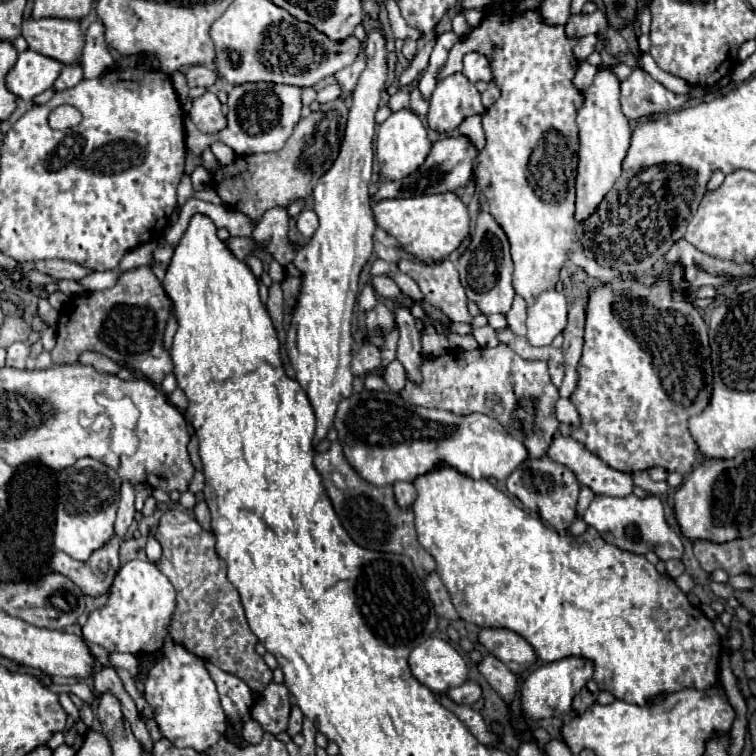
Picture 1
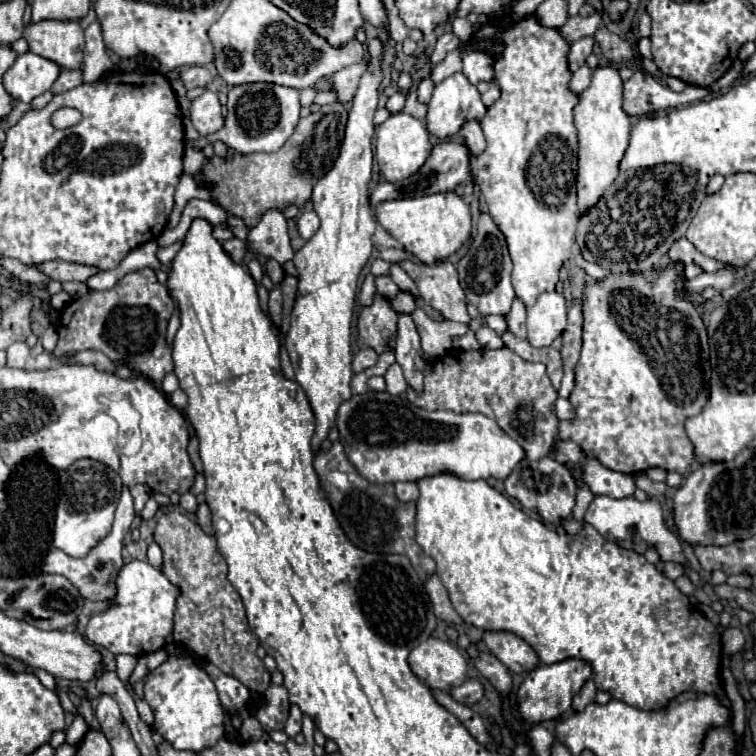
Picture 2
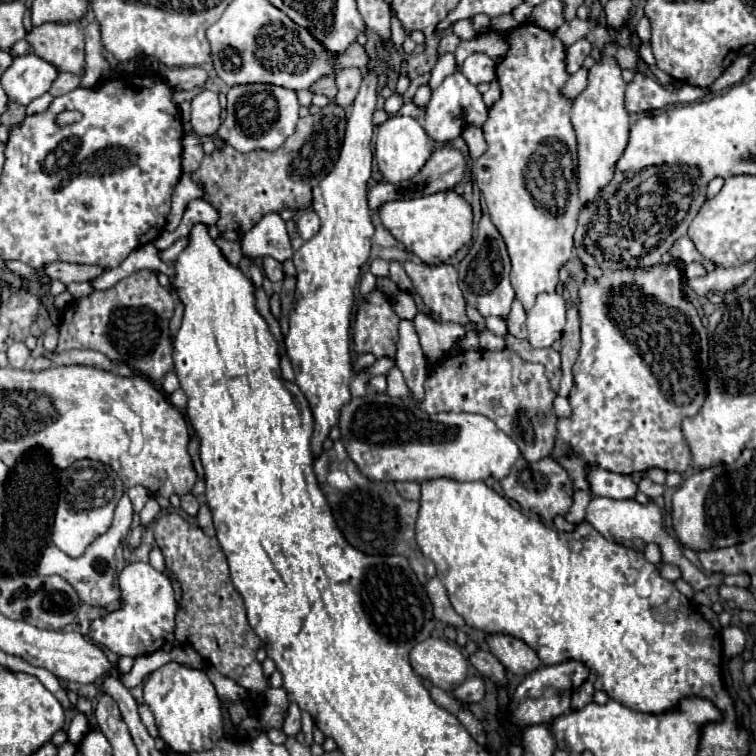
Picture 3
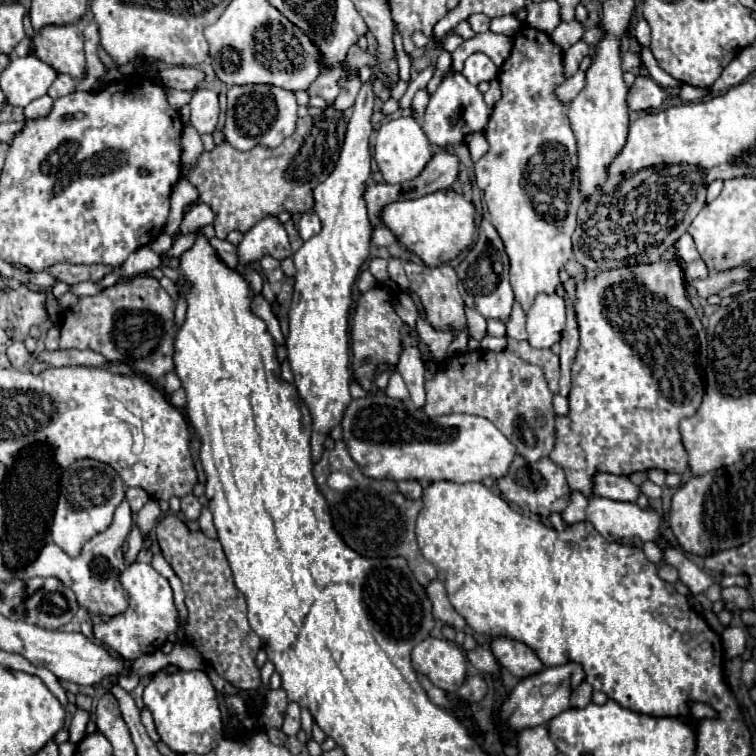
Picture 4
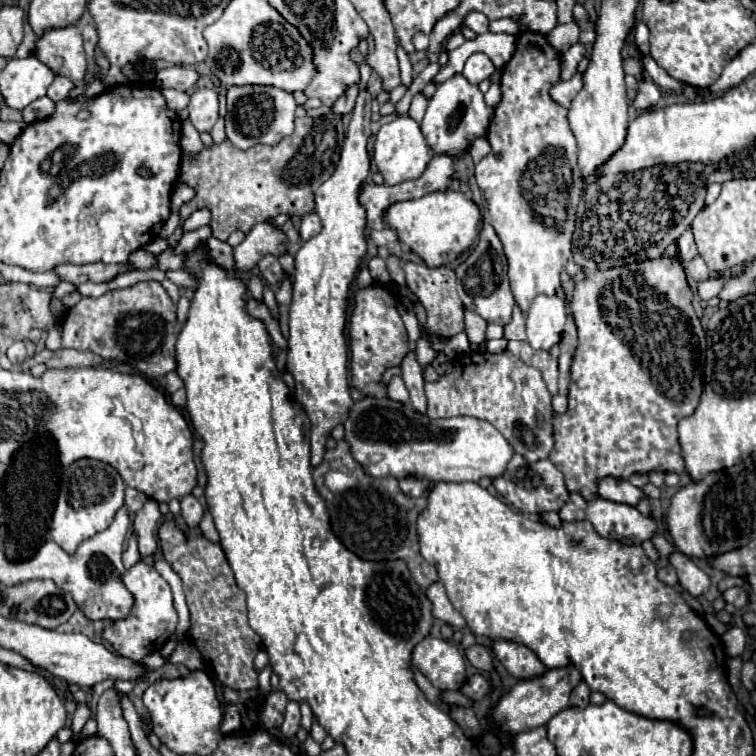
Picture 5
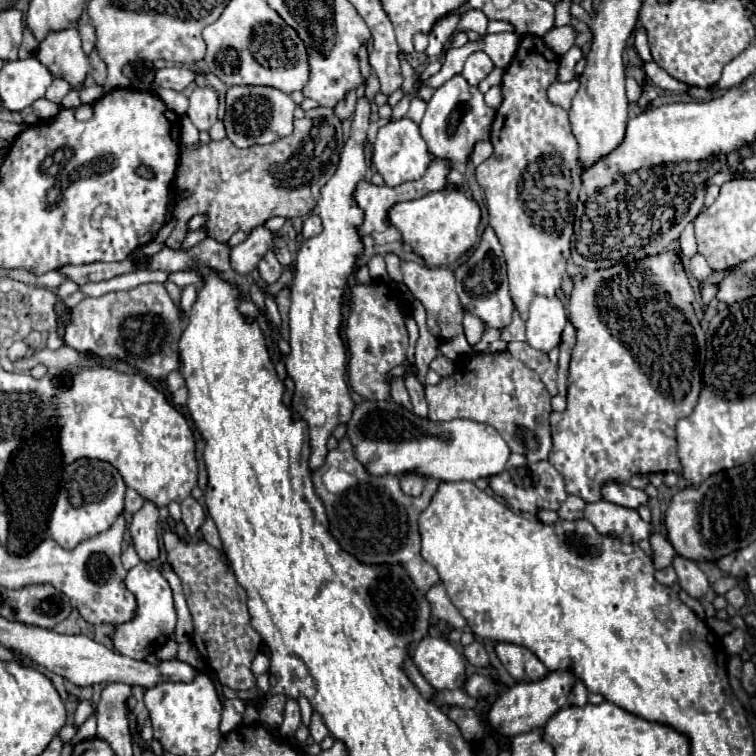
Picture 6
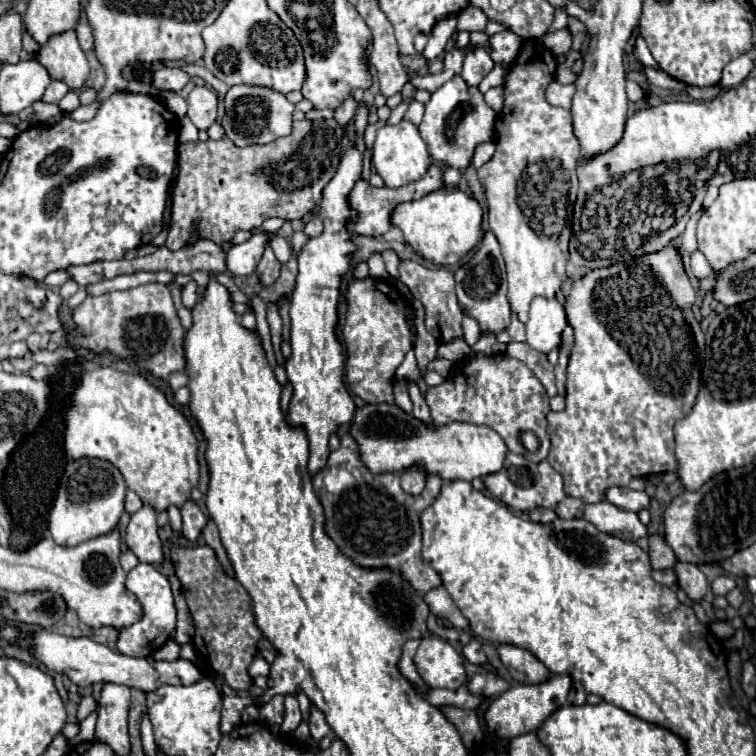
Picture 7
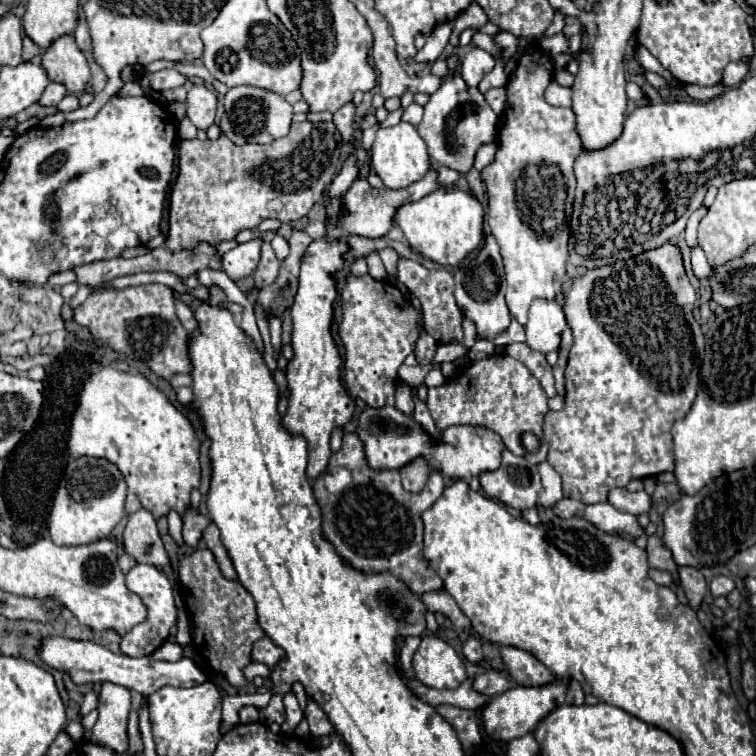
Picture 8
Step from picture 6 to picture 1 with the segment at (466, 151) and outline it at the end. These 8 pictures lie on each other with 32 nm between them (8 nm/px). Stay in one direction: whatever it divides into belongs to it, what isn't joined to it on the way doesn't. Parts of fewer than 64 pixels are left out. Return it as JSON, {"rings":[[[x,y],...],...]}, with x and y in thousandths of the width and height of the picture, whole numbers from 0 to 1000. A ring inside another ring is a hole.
{"rings":[[[603,95],[582,106],[571,122],[566,167],[579,177],[595,177],[614,156],[640,148],[643,143],[635,135],[635,122],[630,114],[611,95]]]}

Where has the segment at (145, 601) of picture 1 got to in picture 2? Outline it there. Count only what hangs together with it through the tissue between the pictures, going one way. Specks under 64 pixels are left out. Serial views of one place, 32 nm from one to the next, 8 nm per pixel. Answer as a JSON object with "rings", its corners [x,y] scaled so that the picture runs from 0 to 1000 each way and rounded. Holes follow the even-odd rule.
{"rings":[[[177,741],[167,746],[153,765],[156,786],[140,810],[119,817],[114,828],[114,844],[127,854],[138,854],[151,865],[190,868],[217,857],[220,844],[228,839],[230,807],[233,807],[233,778],[230,772],[196,743]]]}

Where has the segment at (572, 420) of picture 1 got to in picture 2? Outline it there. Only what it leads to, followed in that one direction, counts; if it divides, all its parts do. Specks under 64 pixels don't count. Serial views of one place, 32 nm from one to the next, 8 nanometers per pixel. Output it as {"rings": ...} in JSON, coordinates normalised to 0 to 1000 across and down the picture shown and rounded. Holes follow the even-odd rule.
{"rings":[[[738,526],[735,529],[735,550],[743,556],[757,556],[759,553],[759,540],[754,537],[751,526]]]}

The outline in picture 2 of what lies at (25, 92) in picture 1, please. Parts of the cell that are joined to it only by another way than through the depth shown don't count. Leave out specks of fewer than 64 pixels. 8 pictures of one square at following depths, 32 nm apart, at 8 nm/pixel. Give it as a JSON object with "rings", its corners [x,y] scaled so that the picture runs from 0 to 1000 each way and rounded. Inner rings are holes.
{"rings":[[[34,69],[24,74],[21,82],[11,90],[3,111],[19,132],[37,138],[42,130],[66,119],[77,98],[79,98],[79,90],[71,82],[45,69]]]}

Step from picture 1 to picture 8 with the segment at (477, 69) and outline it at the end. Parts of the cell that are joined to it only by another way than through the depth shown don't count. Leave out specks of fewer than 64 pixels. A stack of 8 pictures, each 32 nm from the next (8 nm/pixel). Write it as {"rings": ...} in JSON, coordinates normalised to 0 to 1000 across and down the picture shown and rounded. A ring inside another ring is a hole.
{"rings":[[[624,63],[614,79],[611,79],[611,90],[608,90],[608,98],[614,103],[614,108],[619,114],[632,114],[635,106],[653,90],[656,85],[656,77],[651,71],[646,71],[643,66],[638,63]]]}

